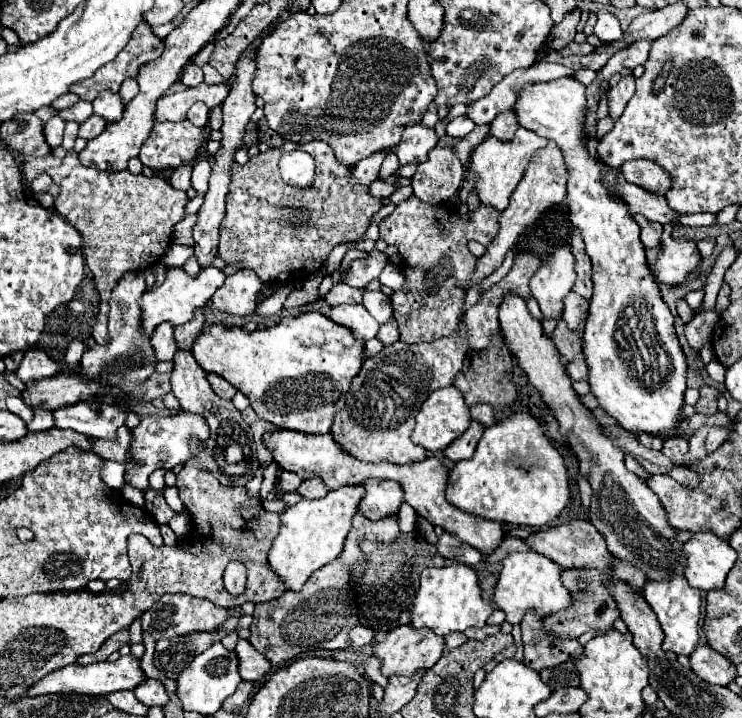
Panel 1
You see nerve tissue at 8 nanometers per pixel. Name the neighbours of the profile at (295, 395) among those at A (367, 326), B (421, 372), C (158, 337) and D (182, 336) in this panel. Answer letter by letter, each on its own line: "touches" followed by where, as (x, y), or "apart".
A: touches (347, 328)
B: touches (346, 394)
C: apart
D: touches (196, 337)

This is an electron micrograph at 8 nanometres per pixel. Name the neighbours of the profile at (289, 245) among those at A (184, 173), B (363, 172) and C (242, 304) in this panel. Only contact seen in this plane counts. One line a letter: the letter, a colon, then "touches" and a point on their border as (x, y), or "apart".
A: apart
B: touches (354, 180)
C: touches (256, 273)

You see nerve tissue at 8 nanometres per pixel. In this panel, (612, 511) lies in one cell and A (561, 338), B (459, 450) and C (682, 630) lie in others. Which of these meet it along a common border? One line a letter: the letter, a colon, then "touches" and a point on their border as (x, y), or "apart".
A: touches (557, 349)
B: apart
C: touches (666, 579)

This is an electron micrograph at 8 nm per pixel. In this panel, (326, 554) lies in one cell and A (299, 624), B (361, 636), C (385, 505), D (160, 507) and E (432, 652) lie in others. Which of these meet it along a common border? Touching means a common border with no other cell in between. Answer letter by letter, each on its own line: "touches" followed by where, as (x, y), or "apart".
A: touches (332, 560)
B: apart
C: touches (361, 498)
D: apart
E: apart

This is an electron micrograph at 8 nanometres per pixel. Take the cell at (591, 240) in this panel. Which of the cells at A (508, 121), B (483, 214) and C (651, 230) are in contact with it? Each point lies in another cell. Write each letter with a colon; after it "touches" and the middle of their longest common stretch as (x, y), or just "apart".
A: touches (516, 117)
B: apart
C: touches (640, 232)

